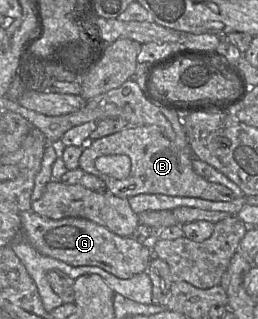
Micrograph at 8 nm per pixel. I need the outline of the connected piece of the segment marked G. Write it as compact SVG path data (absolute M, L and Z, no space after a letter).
M30 211L21 213L19 236L39 253L63 261L71 266L97 266L110 274L128 279L146 272L153 257L153 249L130 237L122 237L108 228L84 218L54 220Z

